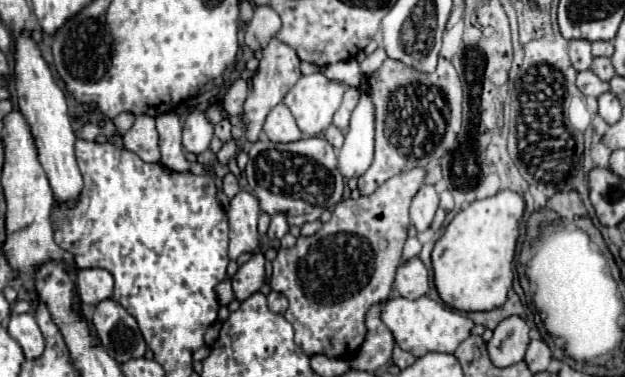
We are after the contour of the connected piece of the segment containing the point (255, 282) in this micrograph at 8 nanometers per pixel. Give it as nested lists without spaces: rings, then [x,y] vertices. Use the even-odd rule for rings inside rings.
[[[259,252],[259,254],[253,254],[251,260],[245,262],[239,268],[239,272],[233,276],[231,284],[233,284],[235,298],[239,302],[249,298],[251,294],[259,292],[263,282],[265,282],[265,256]]]

